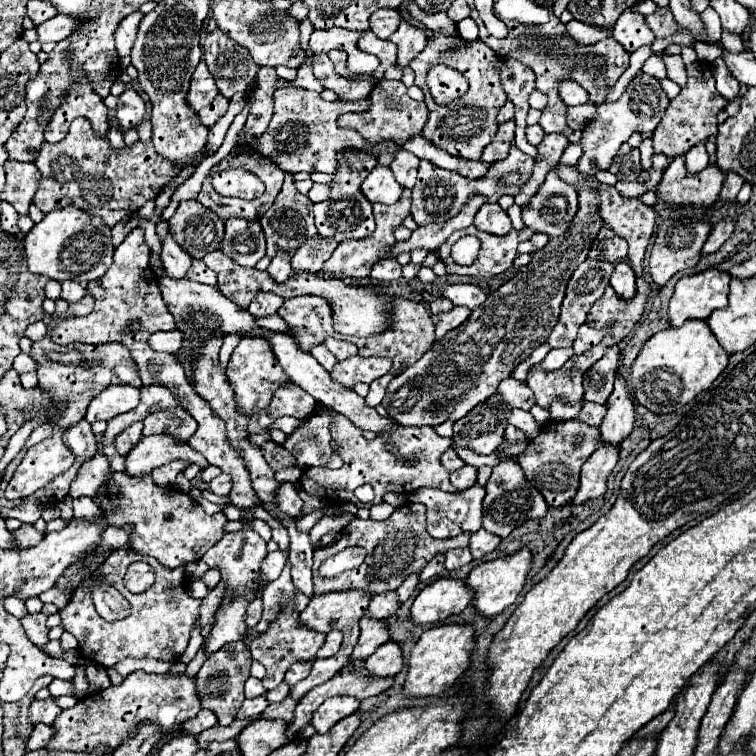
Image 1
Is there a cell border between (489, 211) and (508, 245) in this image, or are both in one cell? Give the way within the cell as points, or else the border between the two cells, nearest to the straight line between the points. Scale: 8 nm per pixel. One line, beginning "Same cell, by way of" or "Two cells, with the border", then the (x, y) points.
Two cells, with the border (473, 224), (480, 231), (484, 231), (484, 233), (499, 236), (507, 235), (513, 228)

